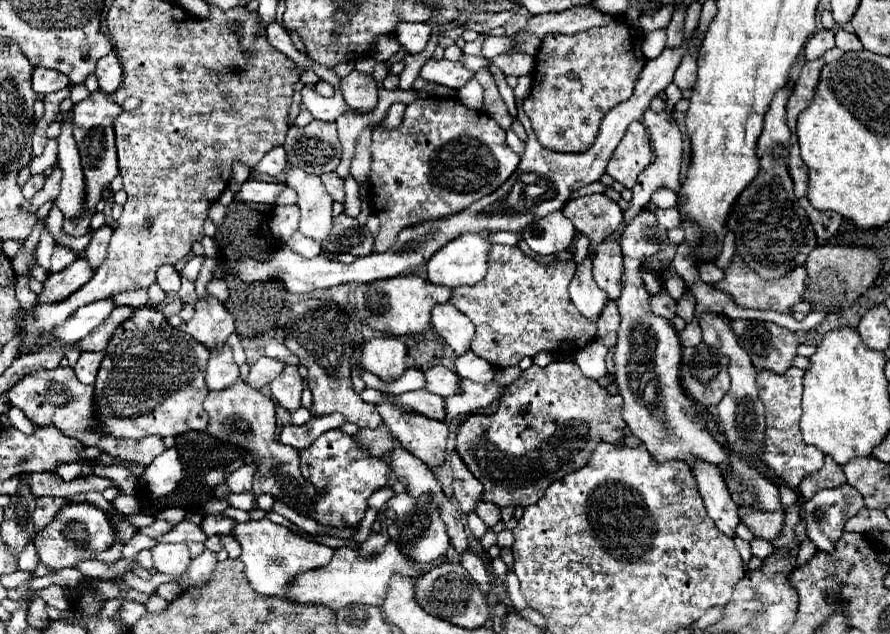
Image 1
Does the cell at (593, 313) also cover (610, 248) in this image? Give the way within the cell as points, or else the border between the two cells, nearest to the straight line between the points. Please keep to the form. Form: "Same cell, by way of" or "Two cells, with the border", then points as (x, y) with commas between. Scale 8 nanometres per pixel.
Two cells, with the border (591, 260), (594, 281), (596, 281), (597, 286), (600, 287), (601, 290), (605, 291), (605, 294), (609, 295), (609, 298), (611, 300)

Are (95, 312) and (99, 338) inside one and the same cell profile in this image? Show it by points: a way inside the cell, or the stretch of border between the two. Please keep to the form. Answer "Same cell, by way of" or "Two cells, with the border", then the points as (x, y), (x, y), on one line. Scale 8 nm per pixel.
Two cells, with the border (78, 342), (104, 323), (112, 314), (112, 311), (116, 310), (117, 306)

